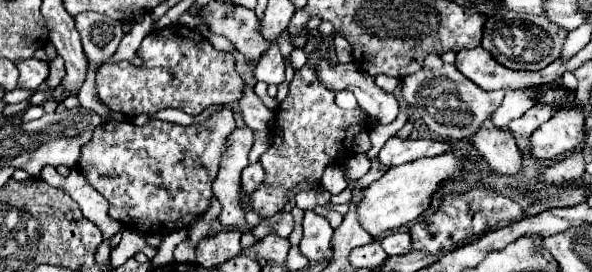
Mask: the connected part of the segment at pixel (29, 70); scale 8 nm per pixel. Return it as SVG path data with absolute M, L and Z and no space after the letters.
M35 57L25 59L25 61L19 61L17 63L17 69L19 69L19 83L17 83L17 87L31 89L31 91L35 91L45 81L45 77L49 73L47 63L45 61L39 61Z

